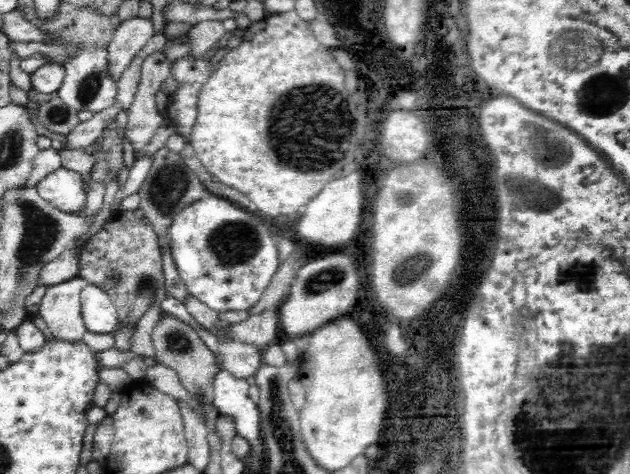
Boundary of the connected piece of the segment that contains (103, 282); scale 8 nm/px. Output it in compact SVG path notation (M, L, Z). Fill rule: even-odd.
M137 208L111 213L78 254L78 277L104 290L116 305L115 332L134 328L154 300L161 302L166 298L163 257L158 244L154 227Z

